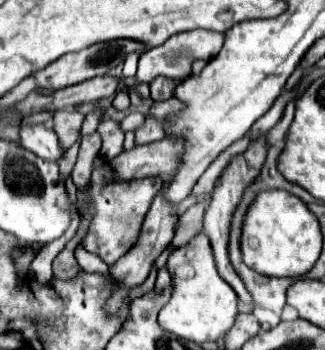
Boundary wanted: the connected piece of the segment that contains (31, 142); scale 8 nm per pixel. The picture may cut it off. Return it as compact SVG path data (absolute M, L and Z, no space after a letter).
M40 123L20 127L20 145L48 161L58 161L62 157L56 133Z

